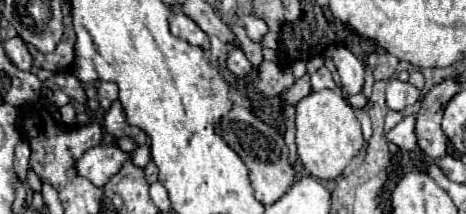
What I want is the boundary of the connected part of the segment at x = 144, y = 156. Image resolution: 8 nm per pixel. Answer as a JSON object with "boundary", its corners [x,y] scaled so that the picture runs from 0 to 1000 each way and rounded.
{"boundary":[[[307,673],[307,682],[298,682],[285,720],[281,720],[281,738],[285,738],[285,757],[290,757],[290,776],[311,776],[320,748],[324,748],[324,710],[320,710],[320,673]]]}

